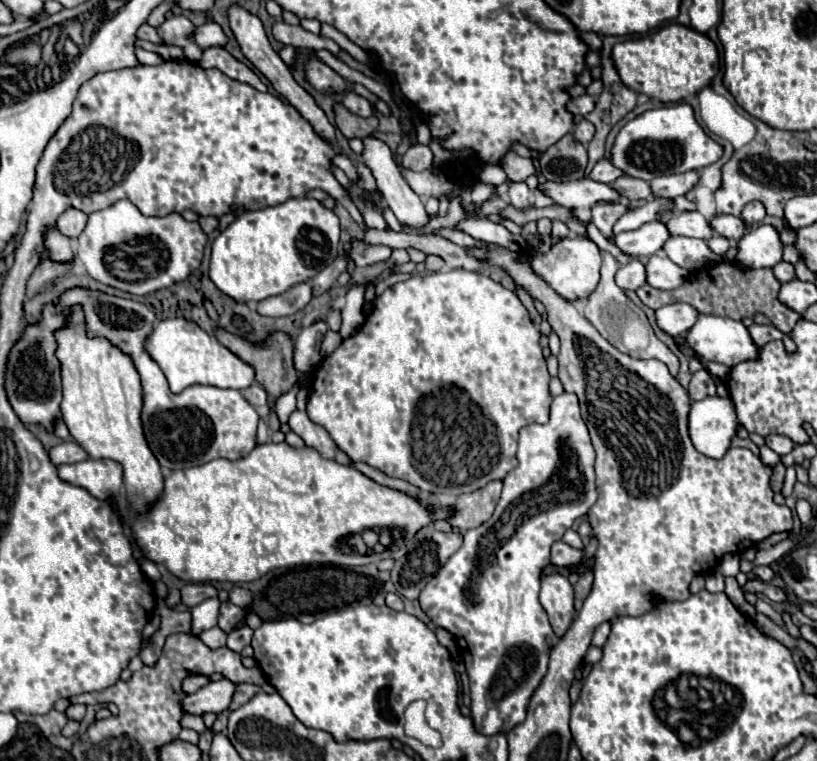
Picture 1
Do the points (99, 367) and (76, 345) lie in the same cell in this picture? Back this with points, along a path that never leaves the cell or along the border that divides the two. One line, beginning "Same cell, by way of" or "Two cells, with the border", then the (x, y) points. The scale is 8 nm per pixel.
Same cell, by way of (87, 357)

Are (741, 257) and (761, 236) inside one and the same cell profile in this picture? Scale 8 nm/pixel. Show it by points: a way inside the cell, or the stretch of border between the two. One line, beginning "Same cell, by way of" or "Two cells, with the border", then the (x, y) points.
Same cell, by way of (749, 248)

